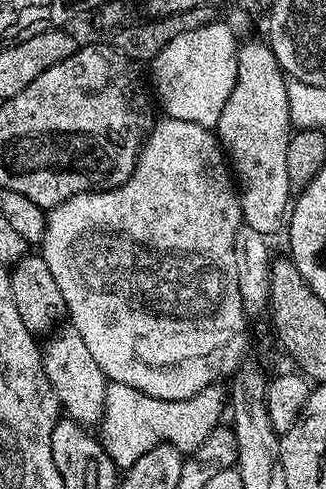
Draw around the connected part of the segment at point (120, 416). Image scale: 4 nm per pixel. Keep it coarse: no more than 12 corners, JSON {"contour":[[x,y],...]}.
{"contour":[[109,382],[99,437],[118,468],[156,446],[192,455],[222,425],[209,386],[164,402]]}

